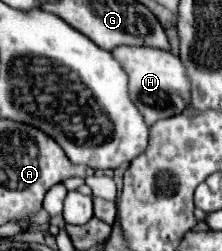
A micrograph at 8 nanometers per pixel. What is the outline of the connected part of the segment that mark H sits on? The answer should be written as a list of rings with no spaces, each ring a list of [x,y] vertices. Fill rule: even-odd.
[[[120,46],[114,48],[112,54],[122,64],[122,68],[128,72],[130,78],[130,96],[132,102],[138,106],[138,110],[144,114],[144,120],[148,126],[162,118],[170,118],[176,114],[182,114],[182,110],[188,108],[192,102],[192,84],[186,76],[184,64],[178,56],[172,52],[164,52],[150,46]]]

